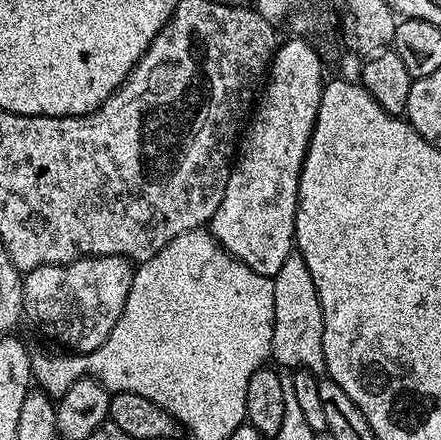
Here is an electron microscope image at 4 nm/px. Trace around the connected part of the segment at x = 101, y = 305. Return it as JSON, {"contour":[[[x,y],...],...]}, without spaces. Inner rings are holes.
{"contour":[[[90,255],[88,259],[78,259],[72,263],[38,267],[22,276],[26,318],[31,318],[49,338],[56,339],[61,346],[80,351],[80,356],[86,357],[93,349],[100,347],[109,333],[113,333],[113,325],[117,325],[121,309],[125,309],[125,297],[129,297],[129,285],[134,276],[132,260],[119,255]]]}

